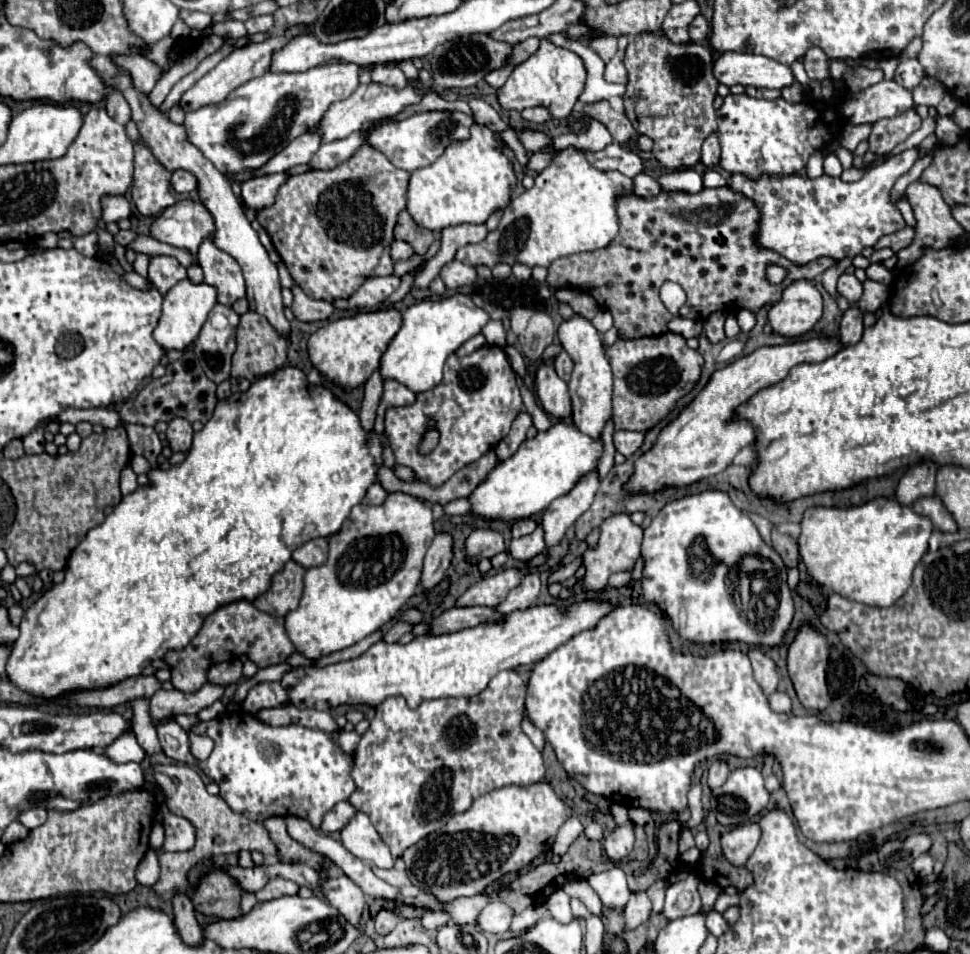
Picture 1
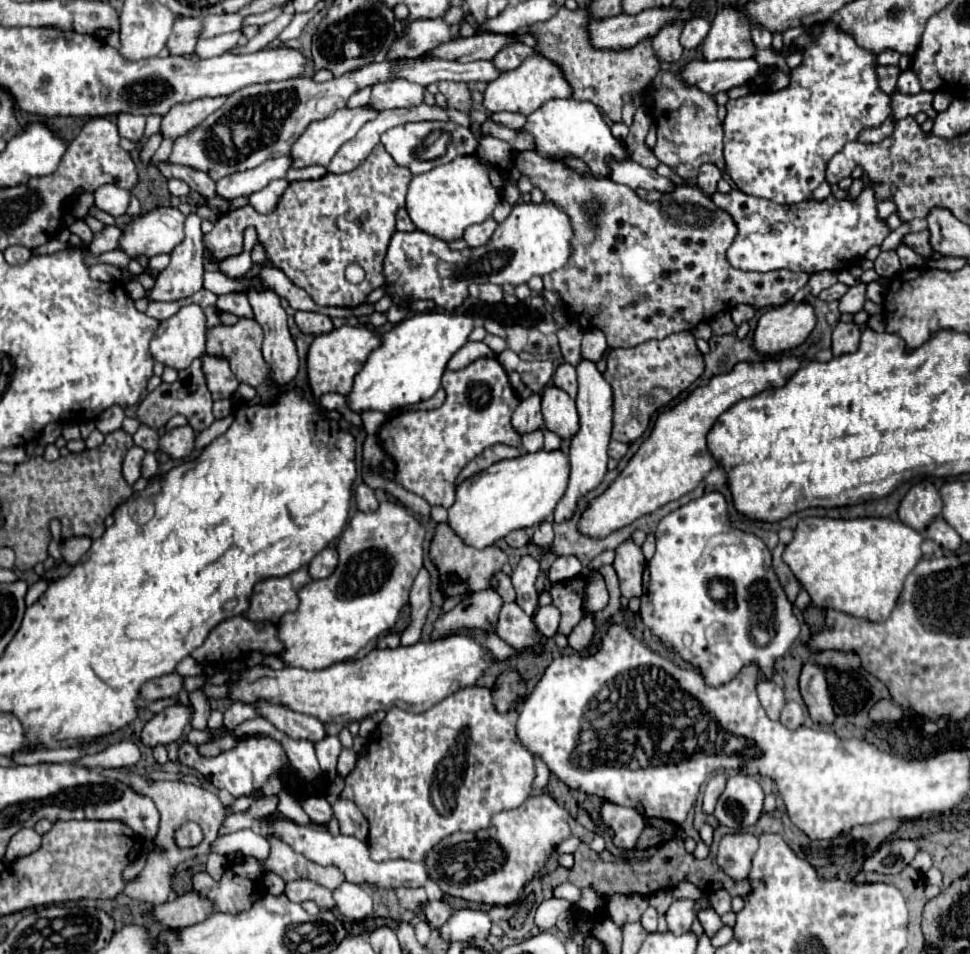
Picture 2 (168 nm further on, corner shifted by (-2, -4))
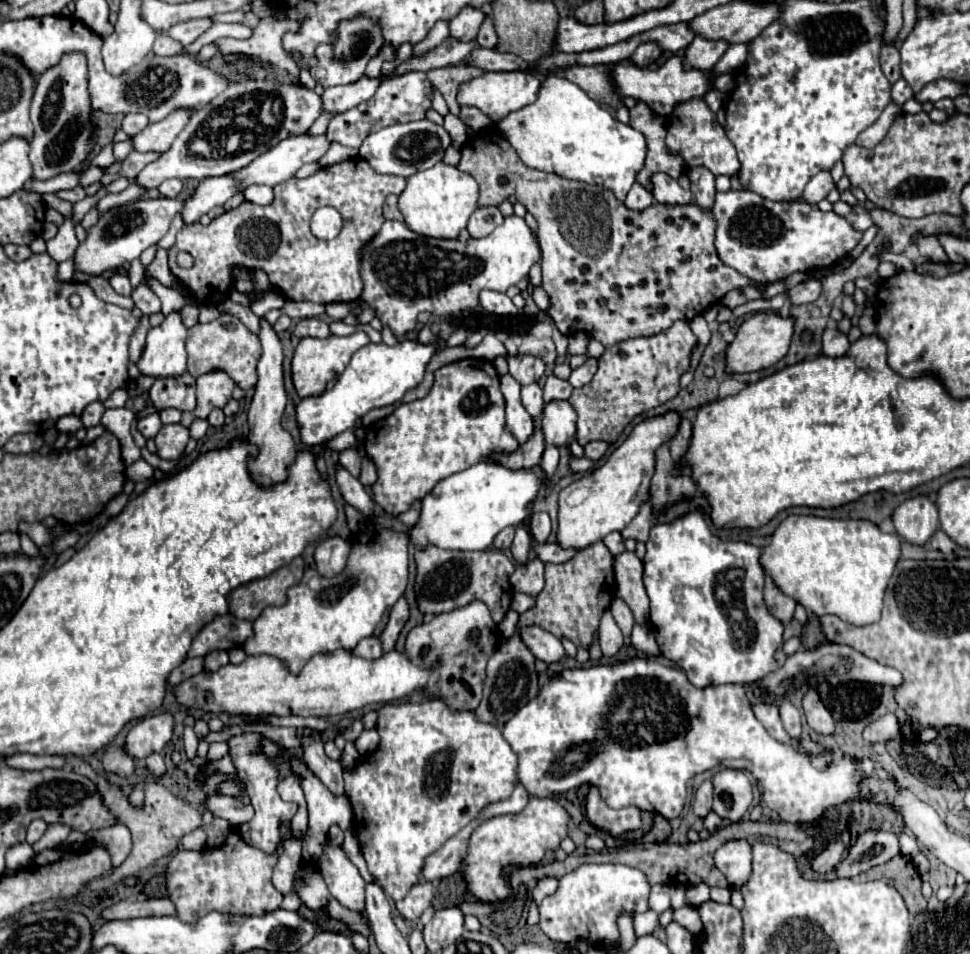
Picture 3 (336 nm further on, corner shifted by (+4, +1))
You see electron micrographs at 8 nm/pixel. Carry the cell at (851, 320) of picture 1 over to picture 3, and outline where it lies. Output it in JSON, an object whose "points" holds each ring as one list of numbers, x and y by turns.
{"points":[[827,327,823,333,823,353,827,357,841,357,849,349,849,339,837,327]]}

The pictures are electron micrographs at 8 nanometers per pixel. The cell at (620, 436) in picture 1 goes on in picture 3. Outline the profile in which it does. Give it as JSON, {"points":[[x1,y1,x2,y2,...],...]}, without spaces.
{"points":[[591,441,591,443,585,445,585,457,599,461,605,455,607,447,609,447,609,443,605,443,605,441]]}

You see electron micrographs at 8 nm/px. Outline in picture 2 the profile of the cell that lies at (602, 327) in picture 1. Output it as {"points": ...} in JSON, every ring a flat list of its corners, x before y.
{"points":[[585,330,583,332,583,344,581,344,581,356,583,360,599,362,607,350,605,334,601,330]]}

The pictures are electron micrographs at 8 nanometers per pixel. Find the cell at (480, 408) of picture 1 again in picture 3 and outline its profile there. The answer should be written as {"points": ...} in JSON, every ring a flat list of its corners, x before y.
{"points":[[461,359,451,365,443,365,435,373,435,385,421,401,405,403,397,407,389,417,375,421,367,427,365,451,377,465,377,483,373,485,373,499,387,513,405,513,413,499,421,499,433,491,433,487,453,473,459,473,479,461,485,461,493,451,515,451,519,443,505,427,505,399,499,389,499,375,487,359]]}

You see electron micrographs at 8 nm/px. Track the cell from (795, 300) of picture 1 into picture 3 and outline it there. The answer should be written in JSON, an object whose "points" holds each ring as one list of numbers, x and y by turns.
{"points":[[775,311,751,315,749,319,743,321,743,325,739,327,735,335,735,341,727,347,727,371,729,373,749,373,749,371,759,371,759,369,767,369,775,365,789,351,793,327,795,327,793,317,781,317]]}

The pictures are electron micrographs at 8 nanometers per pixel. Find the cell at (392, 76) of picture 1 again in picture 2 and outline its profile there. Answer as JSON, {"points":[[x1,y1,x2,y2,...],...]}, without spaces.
{"points":[[397,80,397,82,381,82,373,86,369,106,373,110,399,110,399,108,413,108,423,104,425,86,417,86,413,82]]}

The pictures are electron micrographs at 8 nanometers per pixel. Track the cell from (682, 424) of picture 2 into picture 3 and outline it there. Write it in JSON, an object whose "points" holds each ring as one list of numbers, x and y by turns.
{"points":[[667,411,657,417,643,419,631,431,631,435,617,447,605,465,593,473,573,481,559,493,559,527,557,543,561,547,585,549,601,541,611,531,621,531,641,511,643,503,651,499,651,477,655,475,655,451,679,431,683,415]]}

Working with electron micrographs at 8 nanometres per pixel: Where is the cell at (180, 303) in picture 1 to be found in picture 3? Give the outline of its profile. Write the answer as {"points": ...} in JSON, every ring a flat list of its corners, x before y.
{"points":[[169,313,159,327,149,329,141,359,137,363,139,371,151,377,175,377,185,373,185,339,187,327,181,321,181,313]]}

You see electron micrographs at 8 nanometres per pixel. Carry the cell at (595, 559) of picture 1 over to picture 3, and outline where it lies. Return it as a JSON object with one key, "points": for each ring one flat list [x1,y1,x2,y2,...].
{"points":[[623,551,621,555,615,557,613,561,615,569,615,583,617,583,617,597,621,597,633,611,635,621,639,625,649,625,647,621,647,593,643,589,643,563,637,559,633,551]]}

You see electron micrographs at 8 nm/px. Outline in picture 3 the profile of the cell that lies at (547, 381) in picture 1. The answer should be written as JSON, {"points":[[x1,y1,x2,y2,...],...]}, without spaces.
{"points":[[549,401,543,407,541,429,547,445,569,445,575,439,577,413,569,401]]}

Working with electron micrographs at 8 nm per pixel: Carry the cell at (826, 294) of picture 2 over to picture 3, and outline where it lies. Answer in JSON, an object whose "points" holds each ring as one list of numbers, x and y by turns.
{"points":[[807,279,799,285,795,285,791,291,789,291,789,301,793,305,801,305,801,303,813,303,819,299,823,291,823,285,821,285,821,279]]}

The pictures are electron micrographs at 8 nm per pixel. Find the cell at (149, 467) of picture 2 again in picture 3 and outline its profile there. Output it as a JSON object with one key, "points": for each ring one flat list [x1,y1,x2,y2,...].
{"points":[[139,459,139,461,135,461,133,465,127,467,127,477,133,479,133,481,151,479,153,477,153,467,145,459]]}

